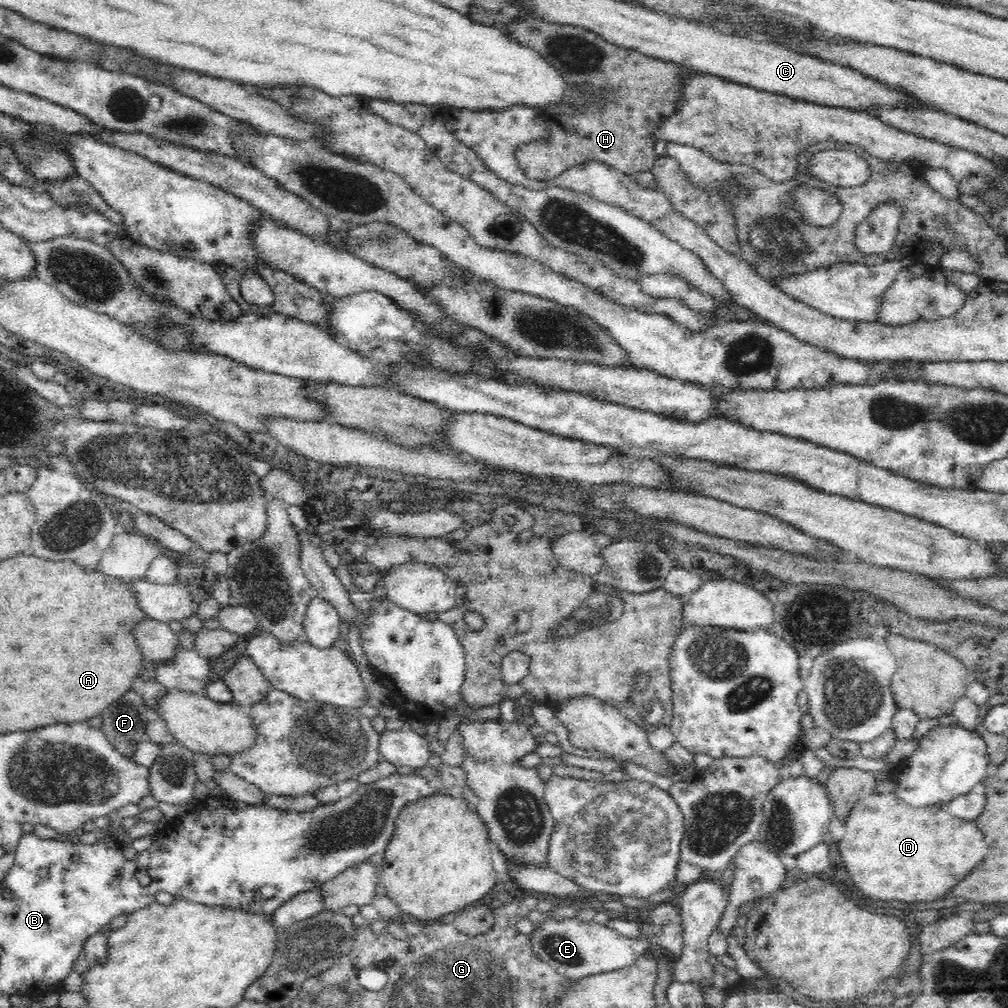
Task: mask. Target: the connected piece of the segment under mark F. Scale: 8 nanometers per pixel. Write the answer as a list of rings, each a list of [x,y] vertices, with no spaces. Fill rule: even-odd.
[[[129,690],[112,706],[102,713],[101,729],[116,750],[124,757],[135,761],[138,744],[150,741],[146,734],[148,721],[159,720],[143,697],[136,691]]]

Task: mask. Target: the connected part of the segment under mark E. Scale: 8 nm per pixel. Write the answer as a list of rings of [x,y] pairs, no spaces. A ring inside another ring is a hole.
[[[575,916],[562,920],[547,918],[534,930],[532,946],[544,962],[572,982],[626,968],[650,947],[645,937],[631,939],[605,927],[601,919],[584,923]]]

